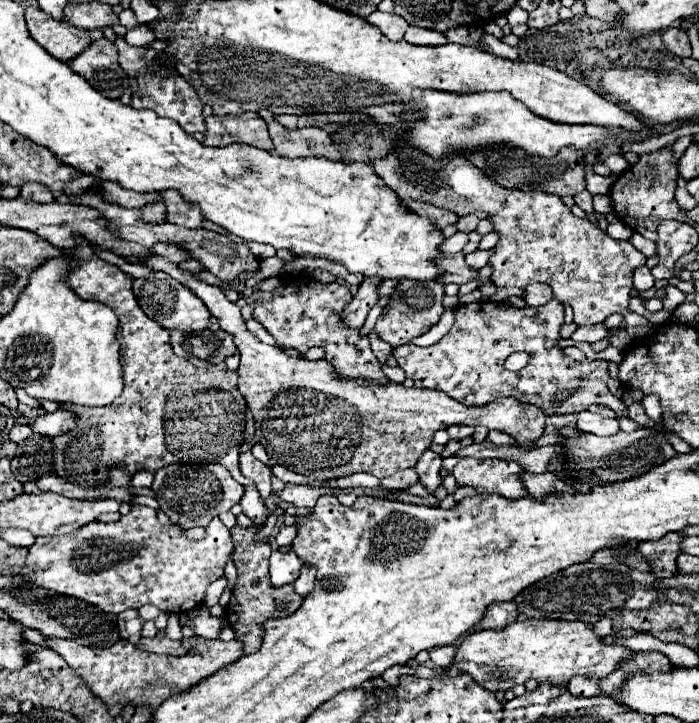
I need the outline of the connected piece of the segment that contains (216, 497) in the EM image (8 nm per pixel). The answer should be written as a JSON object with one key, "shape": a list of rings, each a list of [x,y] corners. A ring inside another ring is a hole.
{"shape":[[[170,464],[156,472],[152,490],[160,510],[164,510],[180,528],[206,526],[214,516],[228,512],[244,496],[244,486],[220,464]]]}

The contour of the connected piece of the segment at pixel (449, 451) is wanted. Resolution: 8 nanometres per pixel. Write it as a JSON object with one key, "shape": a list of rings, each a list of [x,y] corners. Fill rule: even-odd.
{"shape":[[[464,438],[464,440],[450,440],[450,442],[446,444],[446,448],[444,448],[444,452],[442,452],[440,456],[442,456],[442,458],[452,456],[452,454],[456,454],[460,448],[470,446],[470,444],[472,444],[472,438]]]}

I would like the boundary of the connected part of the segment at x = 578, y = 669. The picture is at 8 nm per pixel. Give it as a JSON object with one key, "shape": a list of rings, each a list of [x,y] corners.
{"shape":[[[544,618],[514,622],[506,630],[478,630],[468,634],[468,638],[458,646],[454,662],[446,670],[452,676],[466,672],[490,692],[506,692],[516,684],[524,684],[526,680],[550,682],[566,688],[574,676],[602,680],[630,656],[632,650],[620,644],[604,644],[602,638],[596,636],[594,628],[586,622]]]}

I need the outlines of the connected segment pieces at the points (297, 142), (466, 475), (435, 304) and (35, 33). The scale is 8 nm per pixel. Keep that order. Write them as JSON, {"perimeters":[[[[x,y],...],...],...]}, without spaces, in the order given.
{"perimeters":[[[[278,120],[268,124],[270,138],[274,142],[274,150],[280,156],[288,158],[306,158],[306,156],[324,156],[330,160],[340,160],[336,146],[330,142],[330,136],[316,126],[306,128],[284,128]]],[[[460,458],[452,470],[458,486],[474,486],[478,494],[500,494],[508,500],[530,496],[520,480],[522,472],[516,462],[496,458]]],[[[400,280],[388,300],[388,306],[384,308],[382,316],[376,322],[378,336],[388,342],[390,346],[402,346],[410,342],[410,338],[416,338],[424,332],[428,332],[442,316],[444,312],[444,286],[440,282],[418,282],[418,280]]],[[[38,6],[26,8],[26,24],[30,36],[54,58],[62,62],[70,62],[80,52],[84,52],[92,38],[88,32],[70,26],[66,20],[54,20]]]]}

